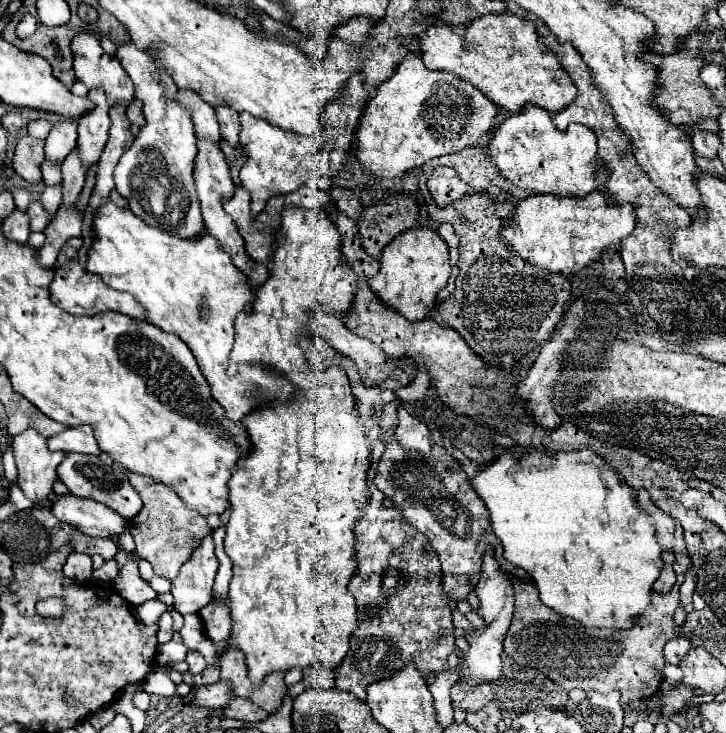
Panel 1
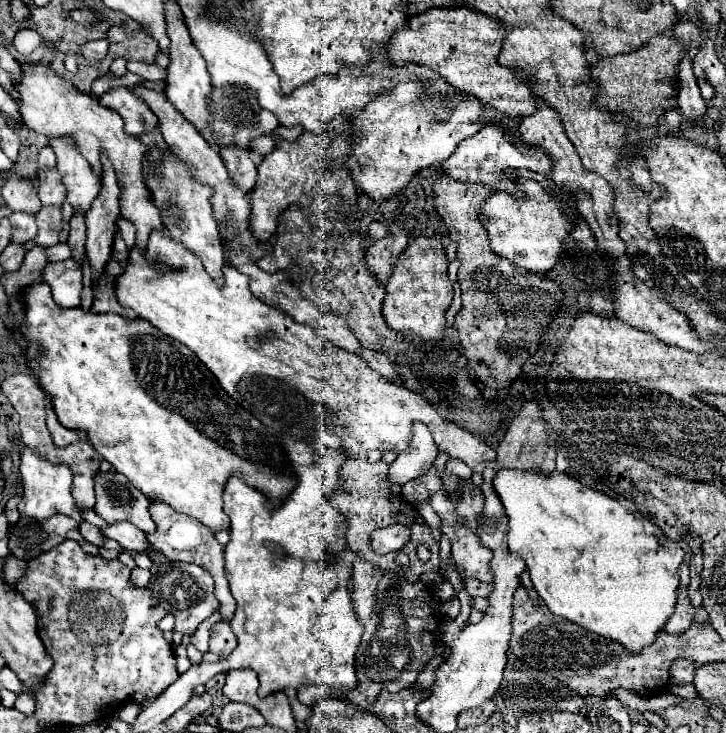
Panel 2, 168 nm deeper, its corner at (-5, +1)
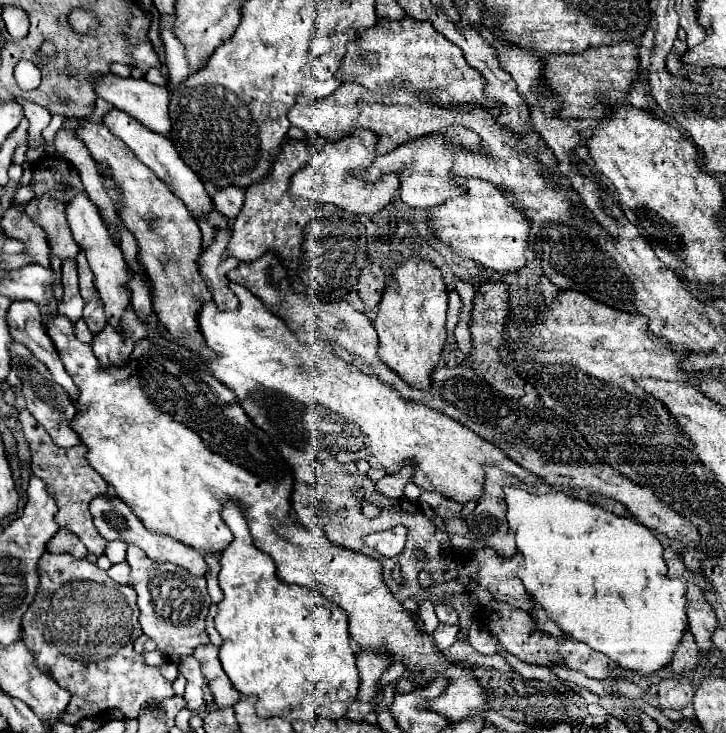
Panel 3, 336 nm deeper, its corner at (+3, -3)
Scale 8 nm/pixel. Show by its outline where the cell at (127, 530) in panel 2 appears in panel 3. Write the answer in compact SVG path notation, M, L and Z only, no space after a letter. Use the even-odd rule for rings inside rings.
M129 544L127 562L131 566L129 586L137 592L137 606L139 606L139 620L143 634L147 634L167 658L179 656L185 658L193 654L193 650L201 644L209 642L209 634L205 630L205 618L209 612L211 598L207 594L205 578L189 574L185 568L175 564L161 564L151 558L135 544Z

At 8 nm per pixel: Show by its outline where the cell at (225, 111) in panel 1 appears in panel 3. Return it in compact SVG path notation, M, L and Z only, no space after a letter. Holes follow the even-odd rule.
M229 186L229 188L223 188L223 190L213 194L213 206L229 222L233 222L235 216L239 214L239 208L243 208L243 198L245 198L245 190L243 188Z

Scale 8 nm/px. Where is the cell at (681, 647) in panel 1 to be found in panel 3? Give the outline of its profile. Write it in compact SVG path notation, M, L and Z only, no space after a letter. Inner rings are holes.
M665 678L659 684L659 704L661 708L671 710L683 710L685 706L691 706L695 688L681 684L677 678Z

